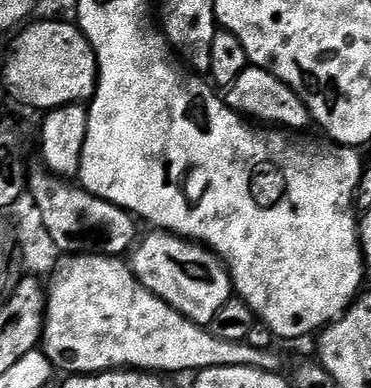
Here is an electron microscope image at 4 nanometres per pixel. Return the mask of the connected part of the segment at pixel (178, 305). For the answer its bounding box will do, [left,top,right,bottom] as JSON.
[131,231,234,327]

